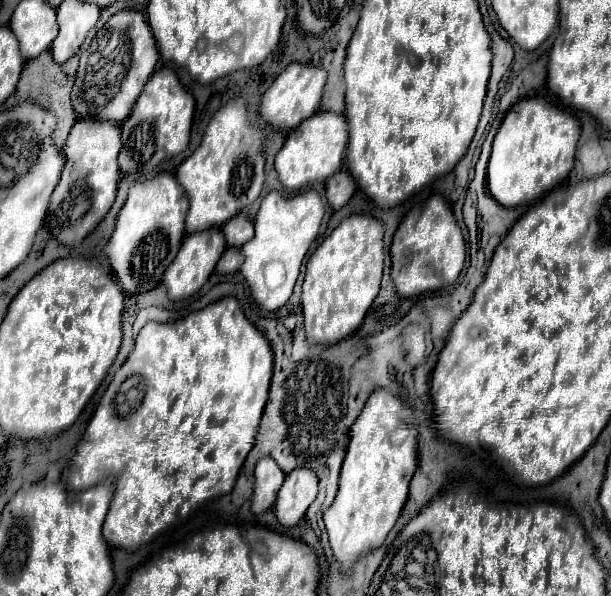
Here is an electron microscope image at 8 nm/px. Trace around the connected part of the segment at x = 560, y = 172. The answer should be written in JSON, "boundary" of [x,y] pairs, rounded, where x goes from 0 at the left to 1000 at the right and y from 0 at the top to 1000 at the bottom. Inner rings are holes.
{"boundary":[[[856,164],[830,188],[810,235],[797,282],[797,315],[820,346],[849,346],[882,336],[915,312],[935,289],[948,238],[948,205],[892,164]]]}

